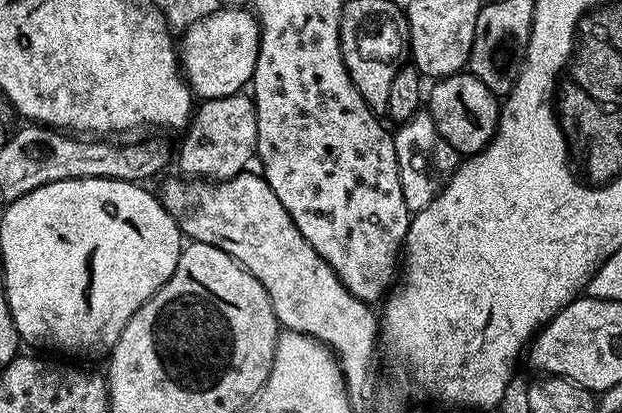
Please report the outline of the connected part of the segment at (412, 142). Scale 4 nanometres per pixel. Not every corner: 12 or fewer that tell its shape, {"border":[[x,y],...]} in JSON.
{"border":[[427,110],[399,124],[394,149],[409,212],[456,172],[456,150]]}

